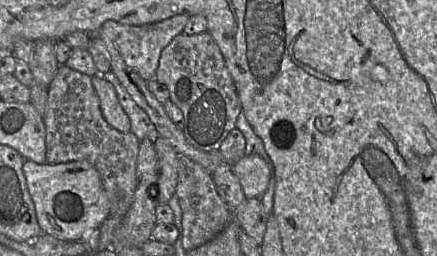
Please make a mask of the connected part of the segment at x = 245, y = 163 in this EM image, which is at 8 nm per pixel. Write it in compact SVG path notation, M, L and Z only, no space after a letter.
M257 154L245 155L232 166L246 198L258 198L266 192L270 180L270 168Z

